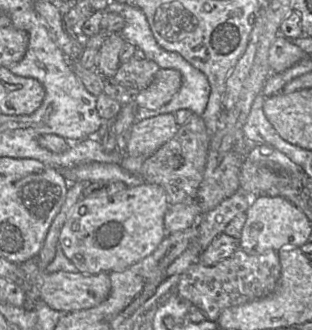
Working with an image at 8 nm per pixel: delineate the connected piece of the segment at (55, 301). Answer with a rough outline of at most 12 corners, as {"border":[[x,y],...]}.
{"border":[[37,256],[19,264],[23,288],[64,313],[102,303],[109,273],[41,271]]}

